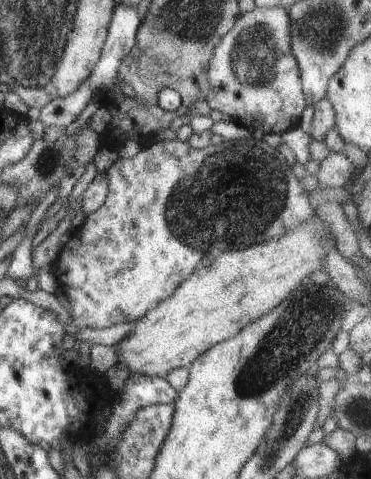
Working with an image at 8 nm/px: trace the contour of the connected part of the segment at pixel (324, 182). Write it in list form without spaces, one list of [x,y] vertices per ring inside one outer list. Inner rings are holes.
[[[330,152],[325,159],[320,161],[317,169],[317,181],[321,189],[339,188],[350,182],[354,166],[344,154]]]

